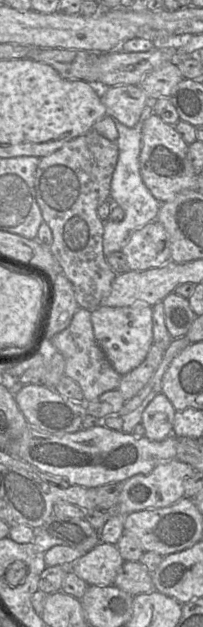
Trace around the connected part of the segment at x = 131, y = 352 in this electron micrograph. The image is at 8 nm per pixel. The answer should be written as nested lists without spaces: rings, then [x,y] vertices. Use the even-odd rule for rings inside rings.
[[[148,304],[128,307],[99,306],[91,311],[91,323],[97,343],[121,376],[138,367],[153,344],[152,306]]]

